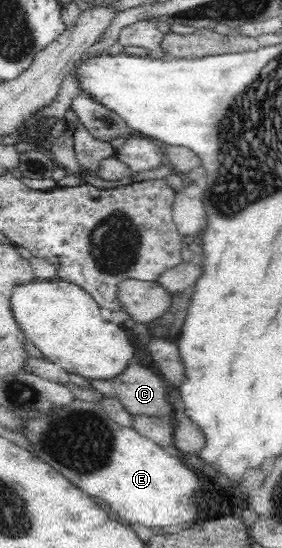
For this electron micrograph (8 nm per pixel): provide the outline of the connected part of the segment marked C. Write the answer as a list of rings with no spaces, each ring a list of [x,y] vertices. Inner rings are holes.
[[[144,366],[129,368],[110,381],[89,381],[104,397],[118,399],[133,416],[170,419],[174,412],[168,401],[168,385]]]

